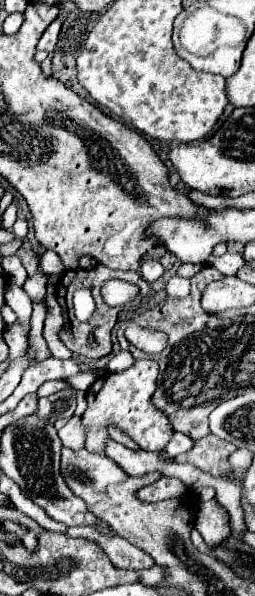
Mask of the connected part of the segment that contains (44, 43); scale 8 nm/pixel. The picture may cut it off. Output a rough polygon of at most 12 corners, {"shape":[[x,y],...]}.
{"shape":[[61,19],[45,29],[37,43],[37,51],[51,51],[57,45]]}

